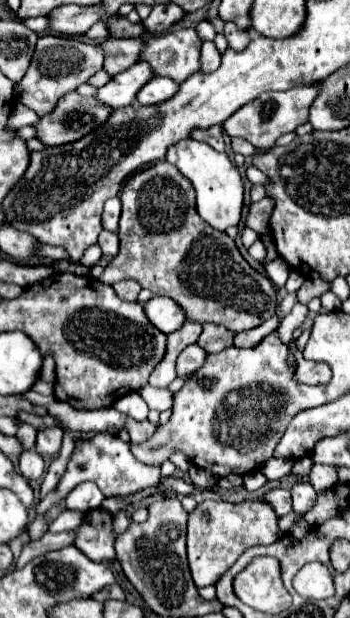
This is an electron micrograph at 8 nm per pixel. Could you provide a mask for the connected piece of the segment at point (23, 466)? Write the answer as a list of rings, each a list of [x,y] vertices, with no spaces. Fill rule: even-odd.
[[[27,451],[19,457],[19,471],[25,479],[35,481],[45,473],[45,465],[43,465],[43,457],[35,451]]]

